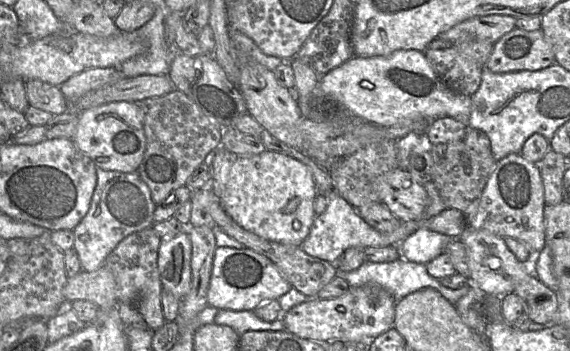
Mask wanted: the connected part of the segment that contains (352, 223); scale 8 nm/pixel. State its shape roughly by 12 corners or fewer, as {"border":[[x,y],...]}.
{"border":[[335,191],[300,247],[336,264],[351,247],[397,246],[424,218],[381,233]]}

